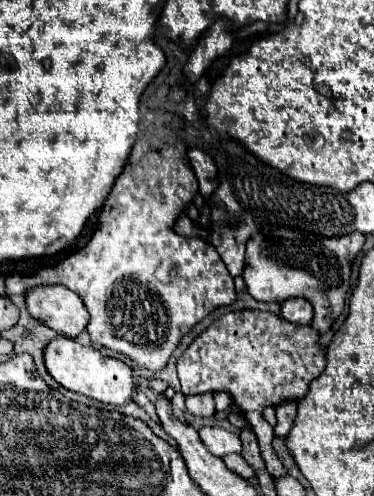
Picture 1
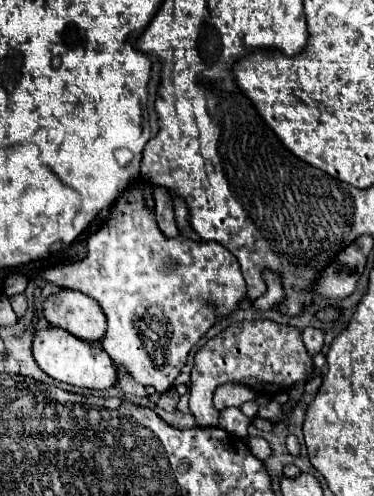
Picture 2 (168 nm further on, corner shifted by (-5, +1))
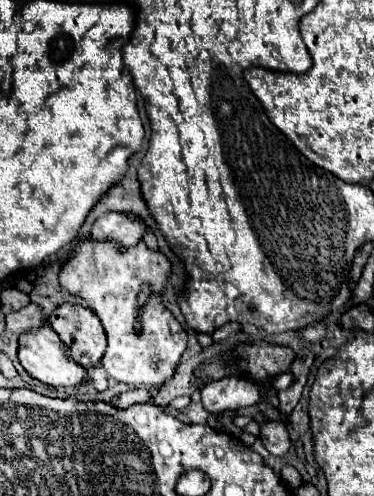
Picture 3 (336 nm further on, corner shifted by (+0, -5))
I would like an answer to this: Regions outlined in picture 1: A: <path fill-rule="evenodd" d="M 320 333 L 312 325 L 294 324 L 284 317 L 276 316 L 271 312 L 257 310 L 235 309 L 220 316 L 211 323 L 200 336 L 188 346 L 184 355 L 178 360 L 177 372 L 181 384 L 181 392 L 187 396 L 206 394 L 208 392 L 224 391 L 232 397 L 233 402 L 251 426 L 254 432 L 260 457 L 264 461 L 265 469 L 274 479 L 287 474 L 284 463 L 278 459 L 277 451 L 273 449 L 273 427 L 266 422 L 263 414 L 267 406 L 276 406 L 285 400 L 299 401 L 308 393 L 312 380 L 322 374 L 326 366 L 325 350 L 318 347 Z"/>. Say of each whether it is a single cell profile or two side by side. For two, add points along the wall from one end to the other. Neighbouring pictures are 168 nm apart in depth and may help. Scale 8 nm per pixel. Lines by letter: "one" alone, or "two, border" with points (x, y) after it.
A: one

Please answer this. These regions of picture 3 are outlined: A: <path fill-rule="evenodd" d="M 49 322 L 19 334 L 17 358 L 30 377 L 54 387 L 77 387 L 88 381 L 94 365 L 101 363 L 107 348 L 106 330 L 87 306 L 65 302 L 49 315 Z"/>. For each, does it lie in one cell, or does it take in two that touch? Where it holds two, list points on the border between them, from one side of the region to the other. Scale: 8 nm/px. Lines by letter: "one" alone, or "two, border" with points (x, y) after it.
A: two, border (47, 323), (68, 347), (70, 355), (89, 371)

